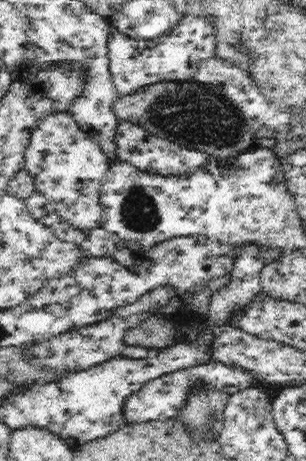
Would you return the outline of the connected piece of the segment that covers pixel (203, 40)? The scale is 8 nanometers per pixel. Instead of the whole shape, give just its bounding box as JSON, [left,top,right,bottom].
[108,16,215,95]

